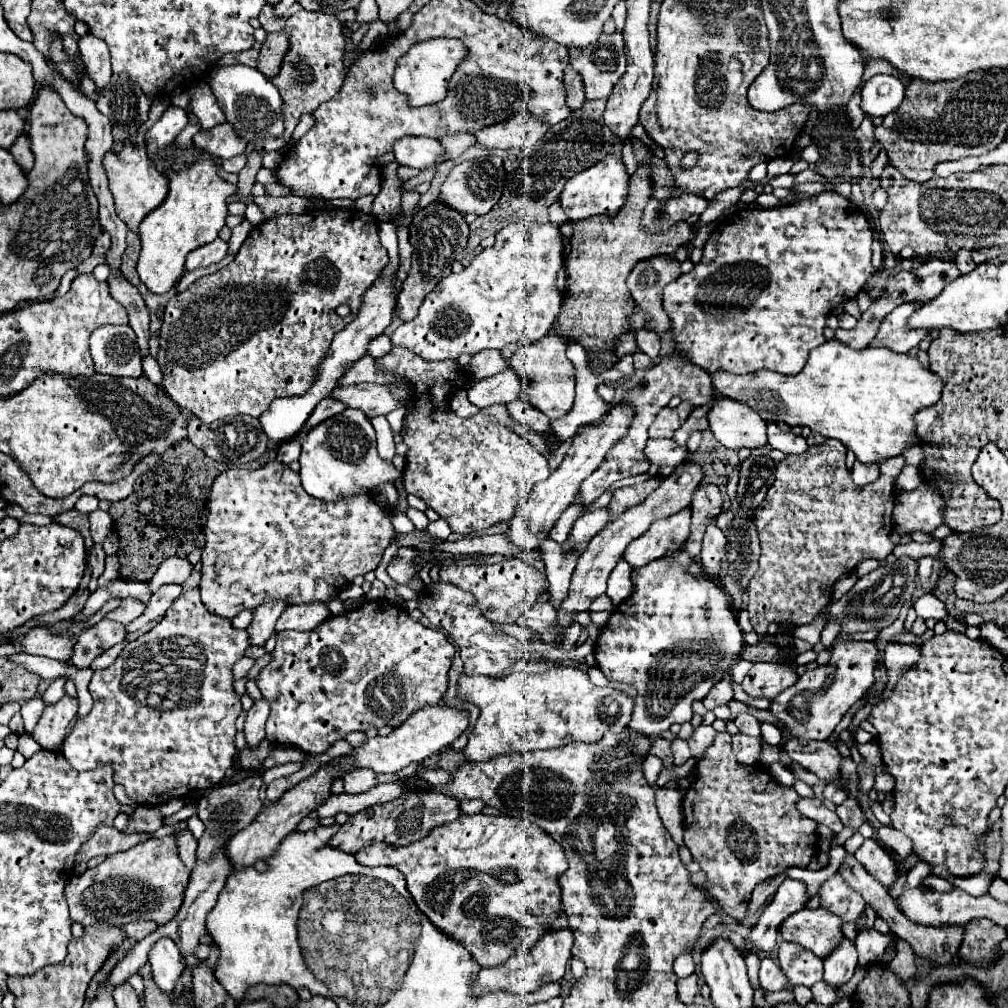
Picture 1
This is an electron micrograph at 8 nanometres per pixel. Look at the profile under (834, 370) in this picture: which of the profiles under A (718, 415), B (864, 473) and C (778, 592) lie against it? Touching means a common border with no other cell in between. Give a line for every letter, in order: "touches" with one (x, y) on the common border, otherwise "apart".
A: touches (746, 404)
B: touches (867, 462)
C: touches (839, 441)

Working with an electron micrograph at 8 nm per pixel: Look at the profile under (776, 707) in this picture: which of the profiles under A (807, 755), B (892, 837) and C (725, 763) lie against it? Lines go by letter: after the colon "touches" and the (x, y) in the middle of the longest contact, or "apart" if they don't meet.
A: touches (801, 742)
B: apart
C: apart

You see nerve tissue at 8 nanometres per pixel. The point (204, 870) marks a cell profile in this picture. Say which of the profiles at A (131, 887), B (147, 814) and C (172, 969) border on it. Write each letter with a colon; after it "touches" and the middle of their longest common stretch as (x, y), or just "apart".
A: touches (175, 914)
B: apart
C: touches (177, 947)

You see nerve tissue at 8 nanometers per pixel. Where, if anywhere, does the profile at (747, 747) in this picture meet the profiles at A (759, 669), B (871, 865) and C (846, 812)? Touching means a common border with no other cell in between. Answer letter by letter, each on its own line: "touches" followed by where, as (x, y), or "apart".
A: apart
B: apart
C: apart

